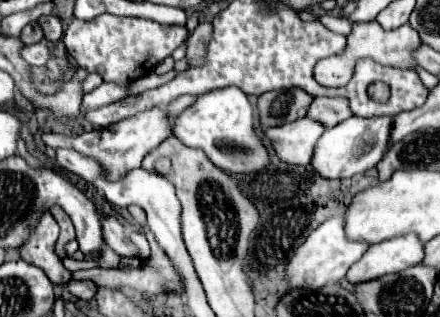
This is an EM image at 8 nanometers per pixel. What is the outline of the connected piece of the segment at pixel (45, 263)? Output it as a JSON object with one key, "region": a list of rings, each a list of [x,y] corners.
{"region":[[[44,212],[36,228],[30,232],[30,238],[16,250],[22,260],[42,268],[54,284],[66,284],[72,278],[72,272],[64,268],[62,260],[54,250],[58,234],[60,226],[56,224],[54,216],[50,212]]]}

